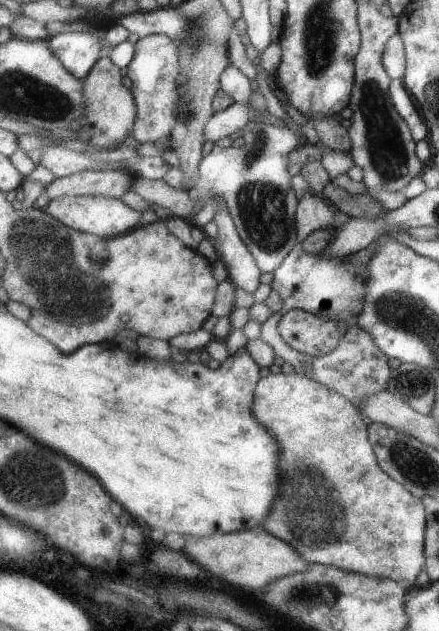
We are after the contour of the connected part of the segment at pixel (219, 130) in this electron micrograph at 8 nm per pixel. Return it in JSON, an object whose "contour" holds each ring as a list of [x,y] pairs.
{"contour":[[[236,102],[225,111],[216,112],[205,125],[206,141],[217,143],[233,133],[244,129],[251,122],[251,108],[247,103]]]}

